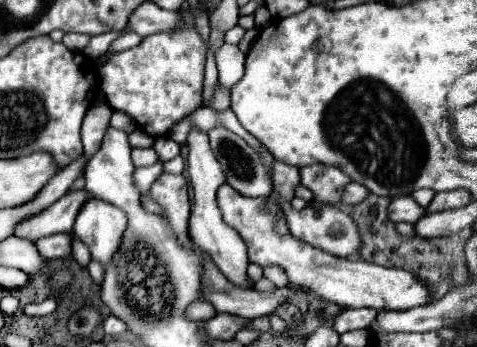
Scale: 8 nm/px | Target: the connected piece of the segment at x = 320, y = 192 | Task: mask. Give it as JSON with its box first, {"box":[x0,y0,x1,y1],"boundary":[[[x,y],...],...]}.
{"box":[300,164,350,204],"boundary":[[[310,164],[300,168],[302,184],[314,192],[316,200],[328,204],[340,204],[340,192],[350,182],[350,178],[336,166]]]}

